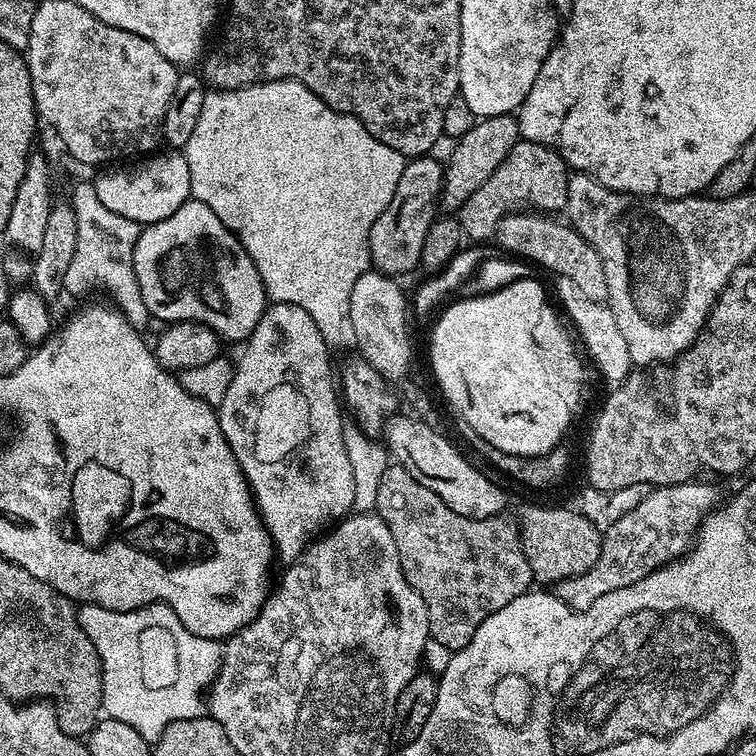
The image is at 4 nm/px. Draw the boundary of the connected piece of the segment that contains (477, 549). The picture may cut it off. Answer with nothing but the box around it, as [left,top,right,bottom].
[375,463,533,653]

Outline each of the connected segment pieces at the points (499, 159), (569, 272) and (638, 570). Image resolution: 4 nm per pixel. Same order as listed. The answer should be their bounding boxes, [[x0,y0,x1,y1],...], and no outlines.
[[439,115,521,214],[494,210,608,304],[555,483,718,610]]

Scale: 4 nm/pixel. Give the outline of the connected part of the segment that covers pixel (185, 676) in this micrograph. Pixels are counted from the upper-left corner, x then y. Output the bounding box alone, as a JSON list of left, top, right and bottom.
[78,604,224,742]

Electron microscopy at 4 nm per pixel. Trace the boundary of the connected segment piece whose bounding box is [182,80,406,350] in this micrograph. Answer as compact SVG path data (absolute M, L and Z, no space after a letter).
M266 80L262 84L247 84L244 88L222 88L208 90L204 93L202 114L194 126L194 134L190 134L190 142L182 149L186 158L186 166L190 166L191 199L202 202L218 214L218 218L240 240L241 246L250 254L254 266L258 266L258 274L264 283L264 292L273 304L297 304L314 318L318 330L322 330L322 338L329 349L356 348L354 322L350 322L350 294L354 284L362 274L369 271L368 239L370 226L390 206L390 198L394 198L394 190L398 190L398 178L402 178L406 158L398 150L386 146L386 142L378 142L366 126L356 116L347 116L345 112L336 112L318 94L314 94L302 82L297 80Z

